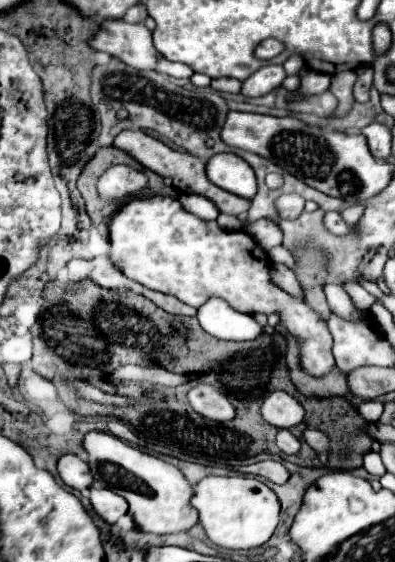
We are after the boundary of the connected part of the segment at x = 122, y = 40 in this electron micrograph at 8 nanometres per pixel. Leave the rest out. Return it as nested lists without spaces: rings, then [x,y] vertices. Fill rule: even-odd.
[[[113,20],[113,22],[105,22],[103,28],[99,30],[99,34],[91,40],[91,46],[95,50],[107,52],[119,60],[123,60],[125,64],[131,64],[133,68],[143,68],[143,70],[157,70],[157,72],[165,72],[173,78],[189,78],[193,74],[193,70],[187,64],[177,64],[167,60],[165,56],[159,56],[159,52],[155,50],[153,42],[151,42],[151,32],[143,26],[143,24],[129,24],[125,20]]]

